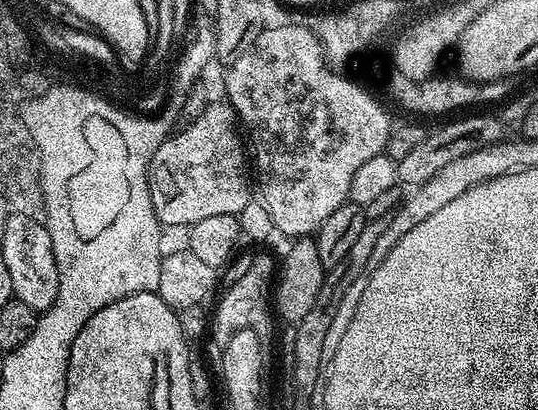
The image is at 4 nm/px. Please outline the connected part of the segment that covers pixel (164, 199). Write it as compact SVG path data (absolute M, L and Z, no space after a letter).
M211 102L208 109L200 117L185 124L186 127L182 131L180 129L167 136L167 139L153 154L147 175L153 209L163 226L183 225L183 227L189 227L196 221L216 217L217 214L237 215L252 198L246 169L248 155L247 152L246 155L244 153L246 147L240 132L238 118L230 104L221 102Z

